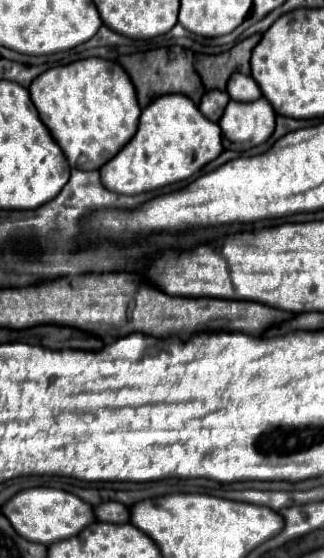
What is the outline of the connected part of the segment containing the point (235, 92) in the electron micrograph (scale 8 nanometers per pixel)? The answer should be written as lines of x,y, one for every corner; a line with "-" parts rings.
235,72
235,74
229,78
227,94
229,94
229,98
235,100
235,102
253,102
253,100
261,98
261,90
259,90
259,86
255,84
255,80
253,80
251,76
241,74
241,72

